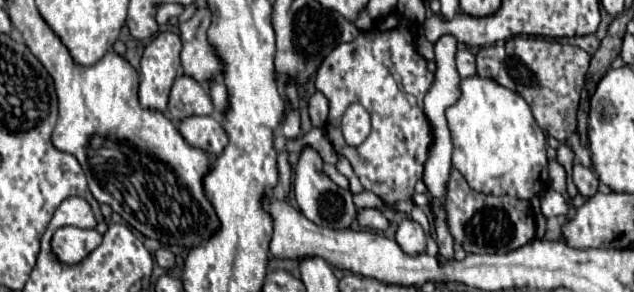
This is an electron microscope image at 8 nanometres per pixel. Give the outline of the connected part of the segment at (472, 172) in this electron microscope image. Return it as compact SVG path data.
M467 77L461 81L461 99L447 109L448 127L453 133L453 165L469 187L483 195L509 195L531 199L549 189L547 141L533 119L529 105L493 79Z

